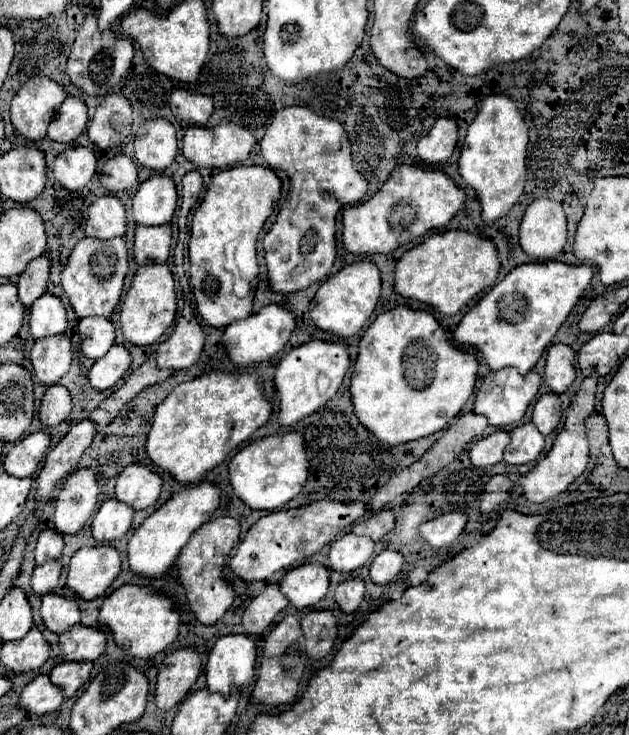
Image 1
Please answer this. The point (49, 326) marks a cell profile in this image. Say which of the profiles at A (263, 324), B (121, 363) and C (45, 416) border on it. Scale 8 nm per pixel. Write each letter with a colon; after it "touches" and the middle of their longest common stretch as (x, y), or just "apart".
A: apart
B: apart
C: apart

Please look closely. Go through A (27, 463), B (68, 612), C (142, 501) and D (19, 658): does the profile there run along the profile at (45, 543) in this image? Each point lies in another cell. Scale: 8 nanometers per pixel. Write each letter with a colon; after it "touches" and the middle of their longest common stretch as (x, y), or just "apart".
A: apart
B: apart
C: apart
D: apart

